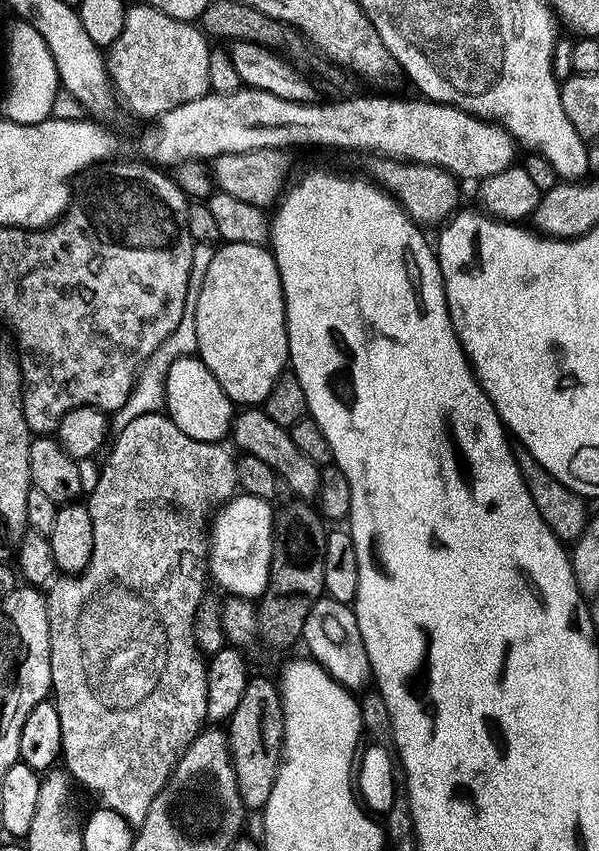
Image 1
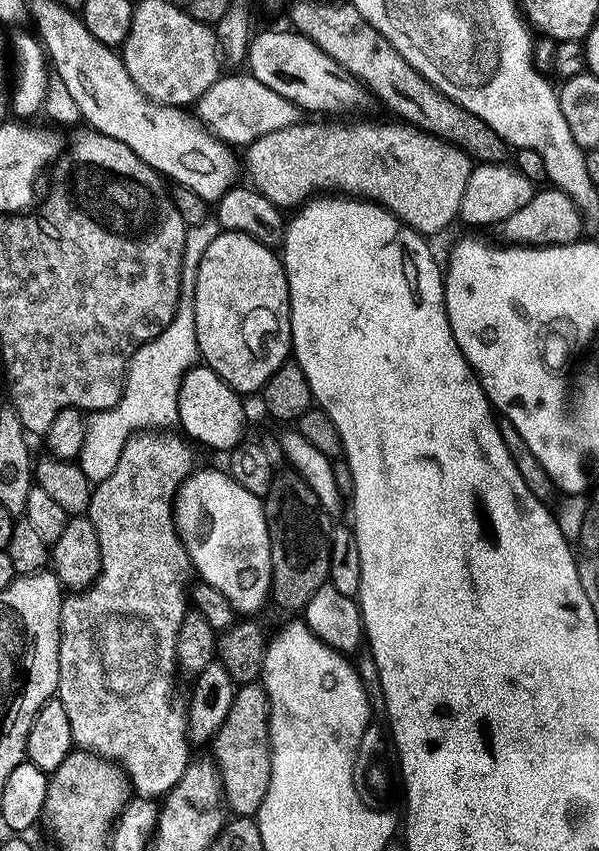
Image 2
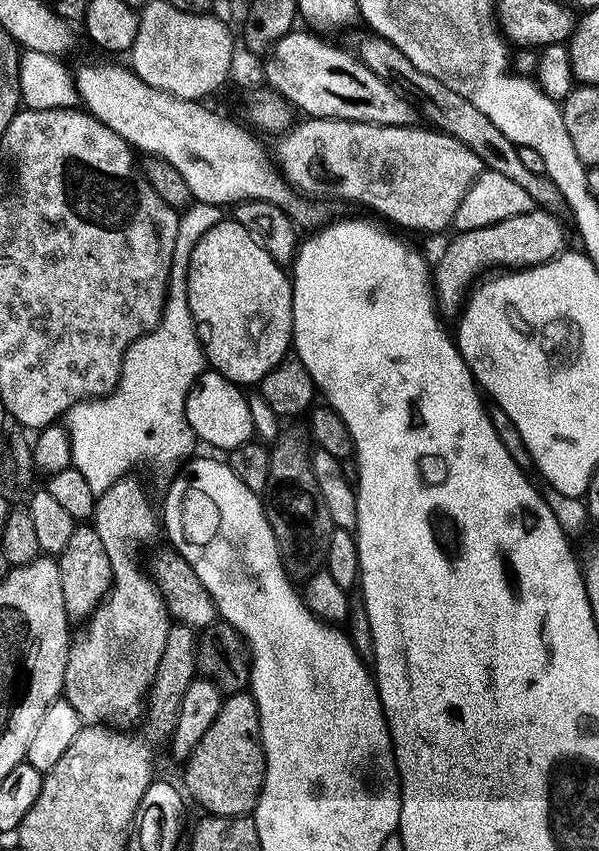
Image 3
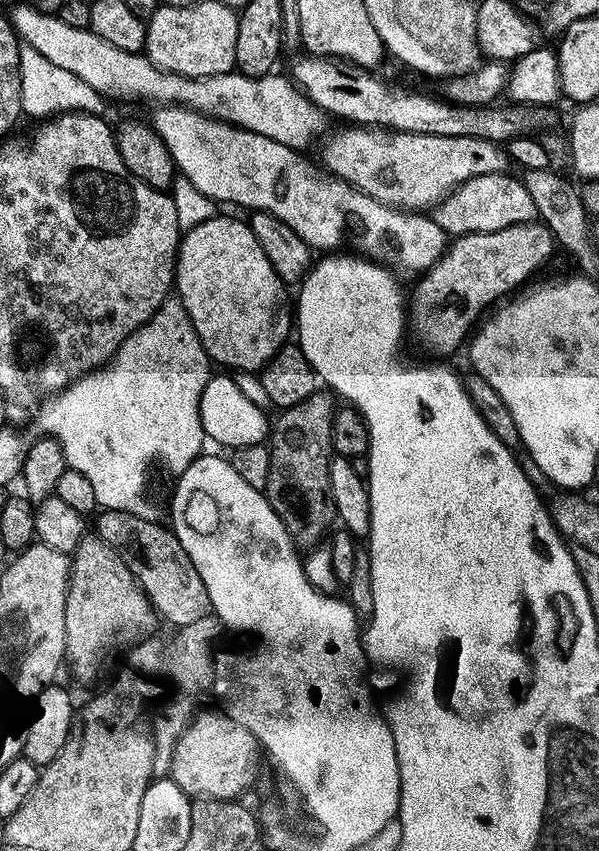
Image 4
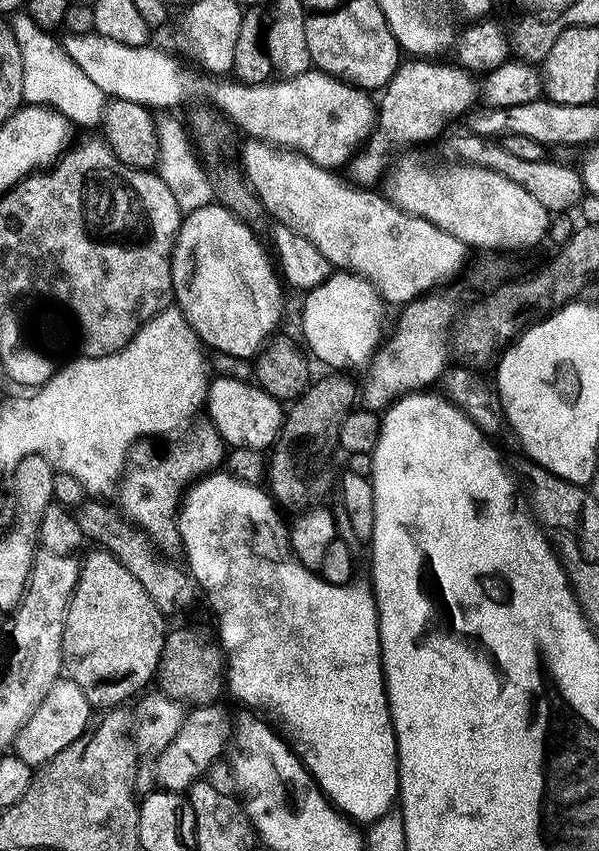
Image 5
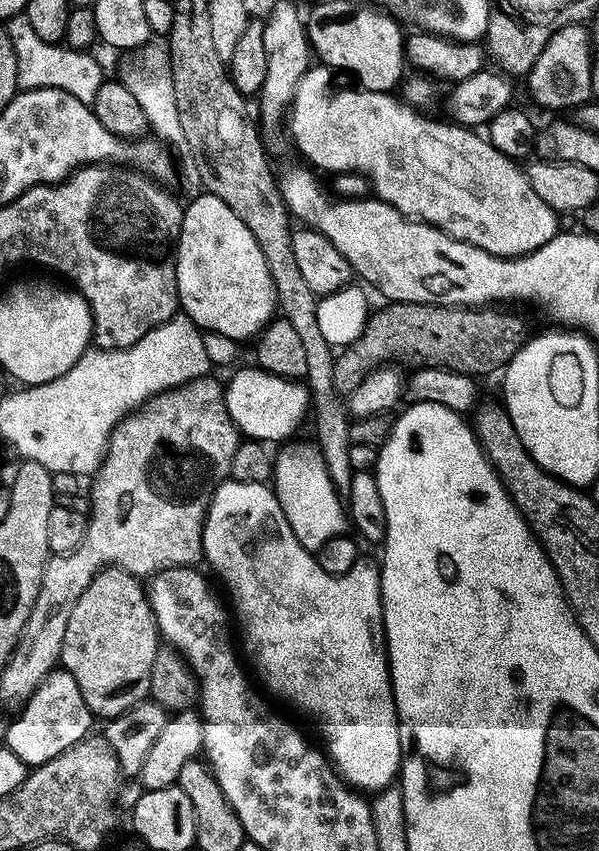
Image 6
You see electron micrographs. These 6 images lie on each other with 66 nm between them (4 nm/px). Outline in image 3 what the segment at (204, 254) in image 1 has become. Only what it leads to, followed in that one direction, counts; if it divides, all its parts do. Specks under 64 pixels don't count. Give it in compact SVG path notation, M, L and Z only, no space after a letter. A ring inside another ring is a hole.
M195 201L179 217L178 237L168 279L167 301L158 326L142 338L136 339L127 348L123 366L120 369L119 382L114 391L102 397L92 397L82 401L84 406L84 468L77 468L77 470L89 483L90 490L98 496L109 489L114 482L123 479L130 471L133 471L134 466L144 462L154 464L155 468L166 476L171 475L195 453L194 448L198 446L193 428L185 416L186 398L194 382L206 370L207 360L197 324L194 322L193 312L189 306L189 266L194 246L207 230L212 229L224 219L224 210L221 206Z

